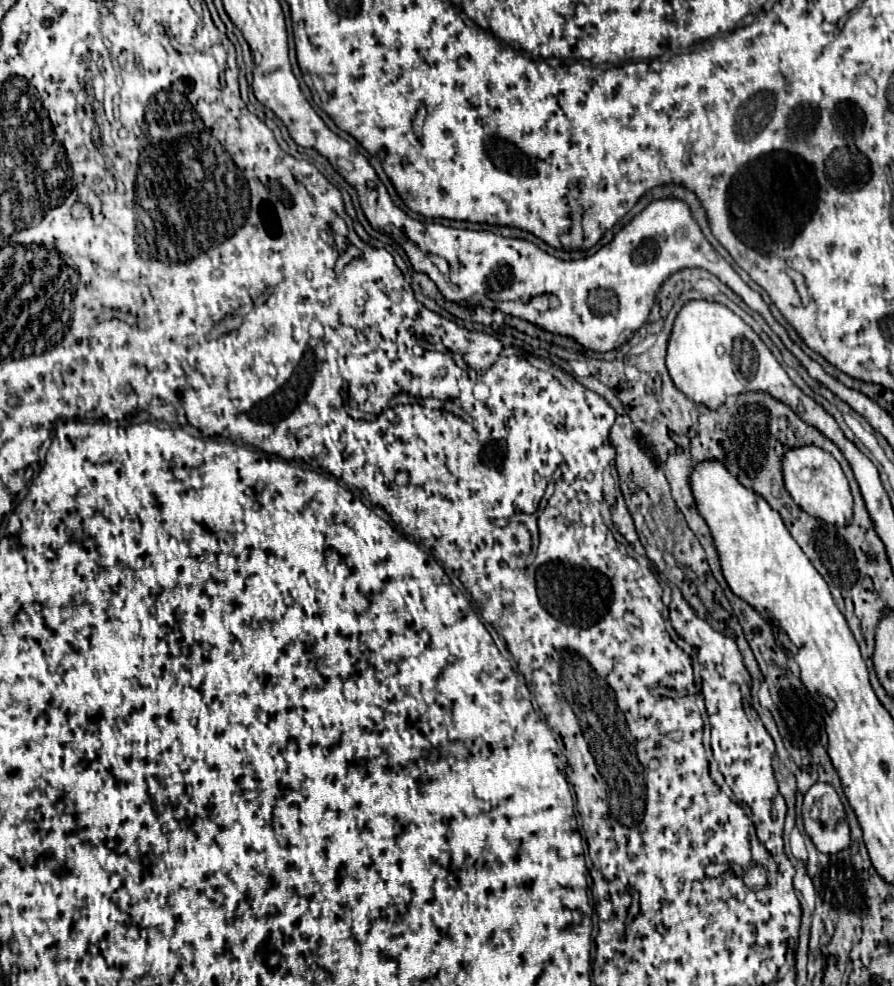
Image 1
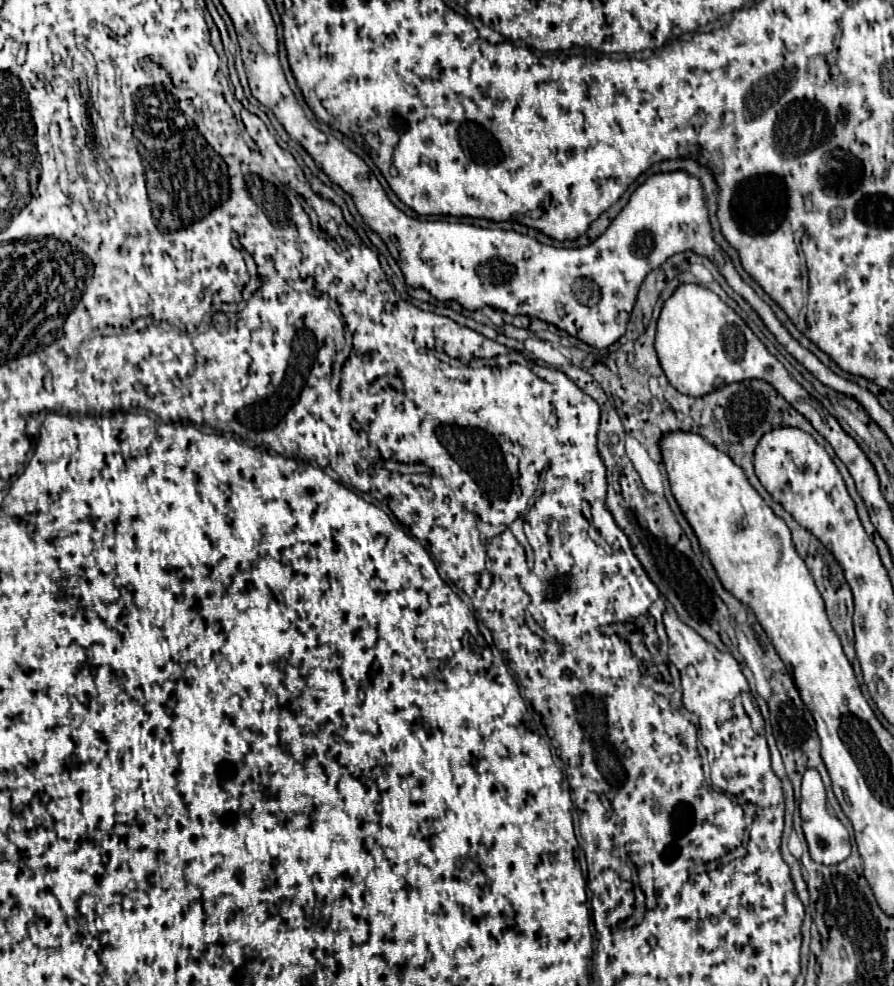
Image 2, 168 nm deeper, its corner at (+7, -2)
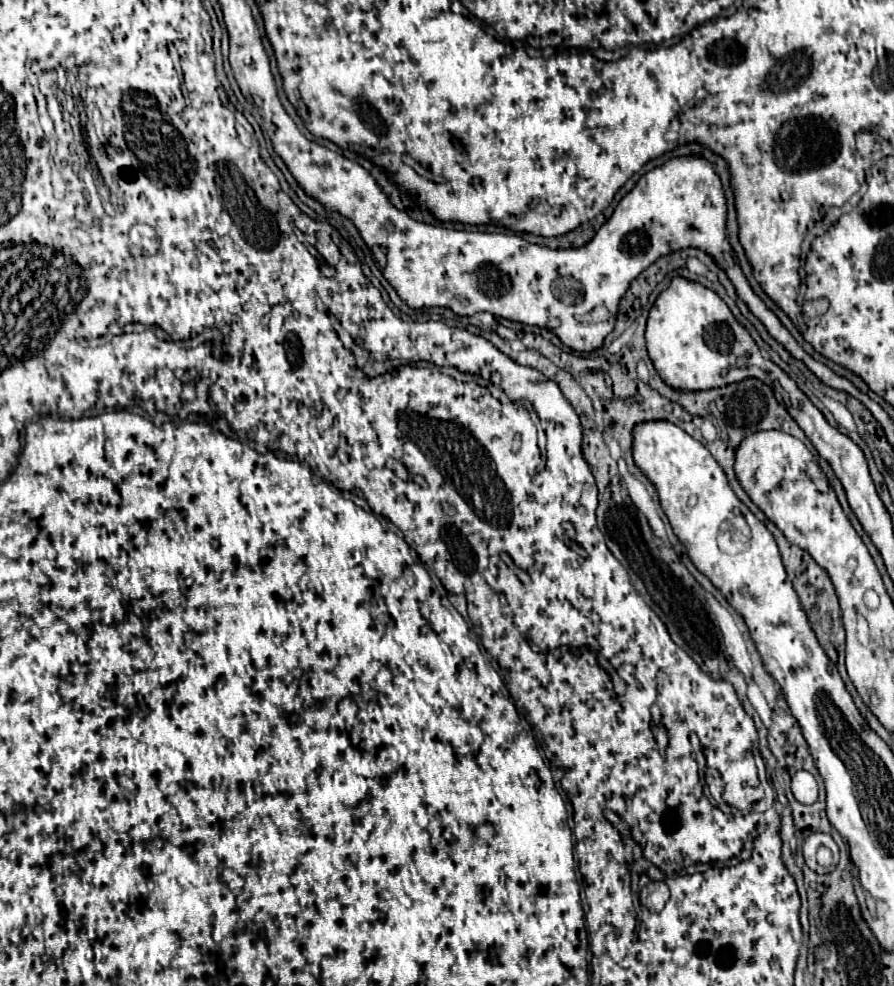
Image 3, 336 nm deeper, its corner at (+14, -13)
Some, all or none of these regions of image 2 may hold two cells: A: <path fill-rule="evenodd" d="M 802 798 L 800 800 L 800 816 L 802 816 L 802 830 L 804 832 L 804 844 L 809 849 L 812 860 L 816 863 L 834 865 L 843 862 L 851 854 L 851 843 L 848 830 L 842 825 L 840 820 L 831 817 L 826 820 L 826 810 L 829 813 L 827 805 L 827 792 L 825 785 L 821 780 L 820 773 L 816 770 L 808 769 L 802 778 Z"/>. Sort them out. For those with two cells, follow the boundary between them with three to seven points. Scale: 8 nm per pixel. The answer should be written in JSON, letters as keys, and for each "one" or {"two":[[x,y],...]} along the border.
{"A":"one"}

